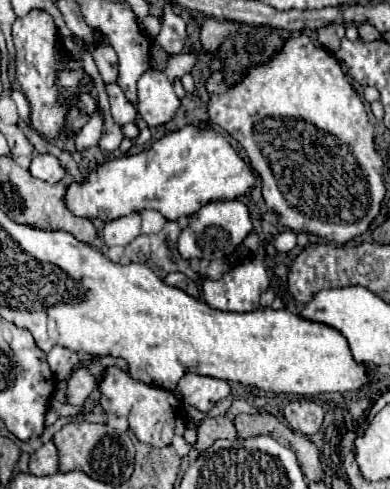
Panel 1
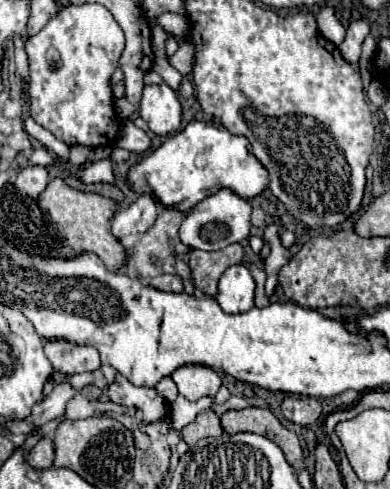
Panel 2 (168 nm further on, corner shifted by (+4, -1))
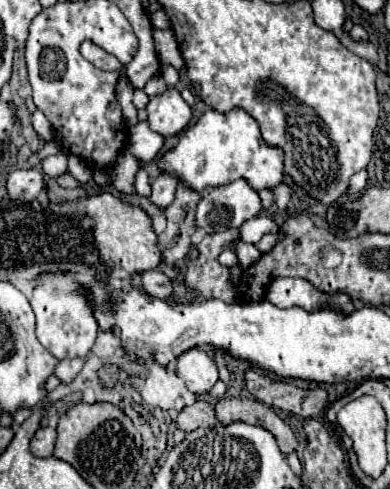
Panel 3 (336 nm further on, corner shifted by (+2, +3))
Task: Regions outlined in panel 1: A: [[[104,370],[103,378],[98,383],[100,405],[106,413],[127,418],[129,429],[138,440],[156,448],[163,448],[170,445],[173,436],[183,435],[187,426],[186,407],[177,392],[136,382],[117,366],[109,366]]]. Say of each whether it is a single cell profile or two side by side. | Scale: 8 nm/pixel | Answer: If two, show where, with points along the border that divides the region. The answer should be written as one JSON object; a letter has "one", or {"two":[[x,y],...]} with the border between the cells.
{"A":"one"}

